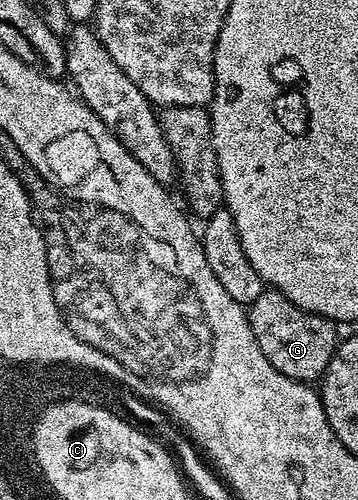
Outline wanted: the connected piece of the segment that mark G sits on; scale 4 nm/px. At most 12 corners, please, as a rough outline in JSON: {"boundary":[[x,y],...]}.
{"boundary":[[263,289],[252,337],[272,369],[321,380],[340,342],[335,320]]}

